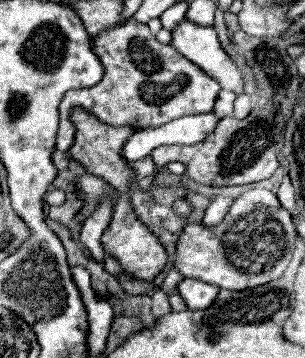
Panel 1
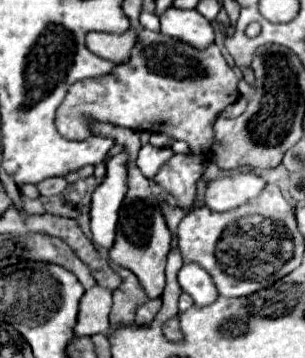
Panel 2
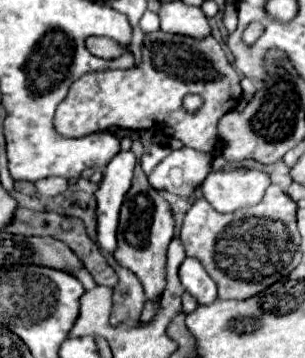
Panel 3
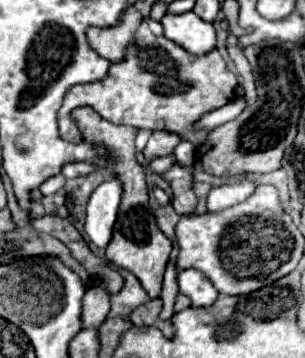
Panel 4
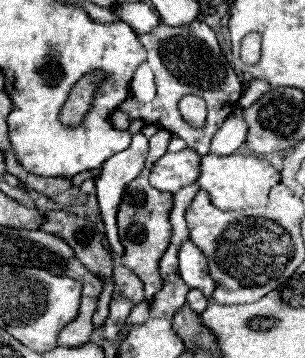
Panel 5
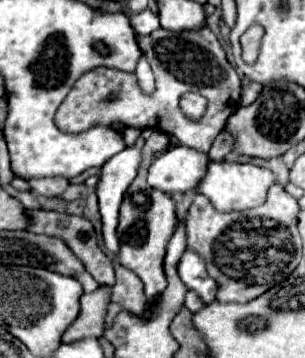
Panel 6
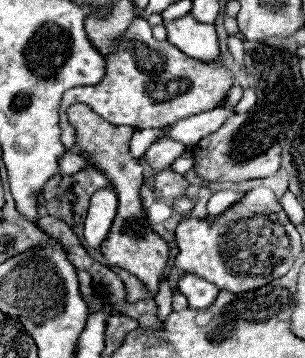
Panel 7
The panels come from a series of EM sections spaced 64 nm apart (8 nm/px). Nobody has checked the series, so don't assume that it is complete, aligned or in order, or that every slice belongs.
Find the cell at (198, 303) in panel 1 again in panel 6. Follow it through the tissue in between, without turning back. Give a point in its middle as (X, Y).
(192, 269)

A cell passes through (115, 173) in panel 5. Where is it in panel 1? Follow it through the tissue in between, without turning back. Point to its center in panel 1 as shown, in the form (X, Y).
(91, 233)

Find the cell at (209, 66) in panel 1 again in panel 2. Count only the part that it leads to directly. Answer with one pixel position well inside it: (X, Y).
(191, 27)

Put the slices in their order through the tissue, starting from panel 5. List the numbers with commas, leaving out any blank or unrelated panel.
5, 6, 3, 2, 4, 7, 1

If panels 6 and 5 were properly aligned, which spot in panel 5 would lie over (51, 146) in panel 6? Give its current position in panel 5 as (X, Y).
(51, 146)

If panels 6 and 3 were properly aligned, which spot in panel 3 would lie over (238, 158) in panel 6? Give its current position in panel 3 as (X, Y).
(238, 158)

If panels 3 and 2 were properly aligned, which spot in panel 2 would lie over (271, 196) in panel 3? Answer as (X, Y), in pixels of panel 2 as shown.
(271, 196)

